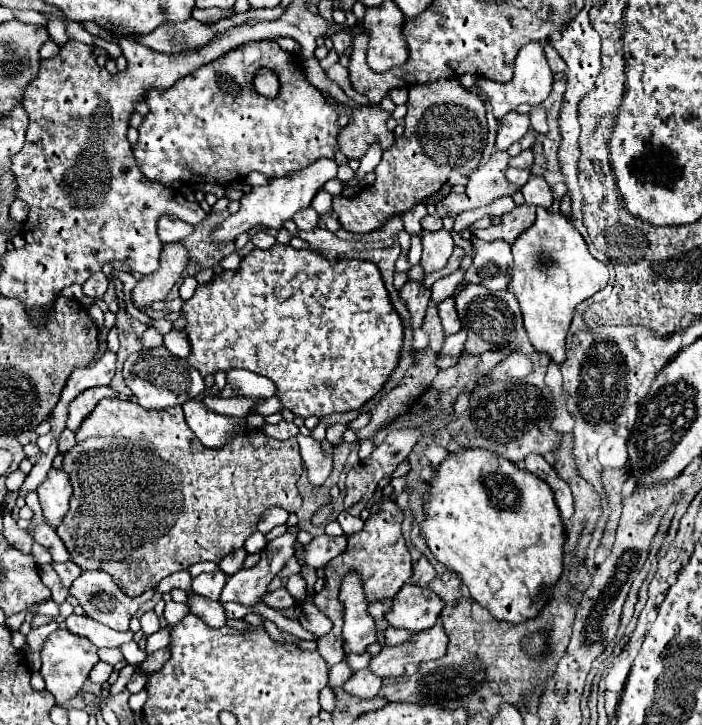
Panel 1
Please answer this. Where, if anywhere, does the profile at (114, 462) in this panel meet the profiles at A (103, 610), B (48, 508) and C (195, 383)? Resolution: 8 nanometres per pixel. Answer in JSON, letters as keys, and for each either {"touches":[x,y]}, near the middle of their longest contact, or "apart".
{"A":{"touches":[117,585]},"B":{"touches":[69,498]},"C":{"touches":[154,409]}}

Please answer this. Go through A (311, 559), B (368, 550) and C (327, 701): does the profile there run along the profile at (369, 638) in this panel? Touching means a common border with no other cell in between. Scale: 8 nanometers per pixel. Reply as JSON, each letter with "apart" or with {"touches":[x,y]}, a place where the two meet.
{"A":"apart","B":{"touches":[343,605]},"C":"apart"}

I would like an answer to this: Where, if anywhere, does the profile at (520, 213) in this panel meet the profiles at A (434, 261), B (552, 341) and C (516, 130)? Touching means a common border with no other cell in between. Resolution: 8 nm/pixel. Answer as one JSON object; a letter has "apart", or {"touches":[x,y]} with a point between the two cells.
{"A":"apart","B":{"touches":[527,229]},"C":"apart"}

